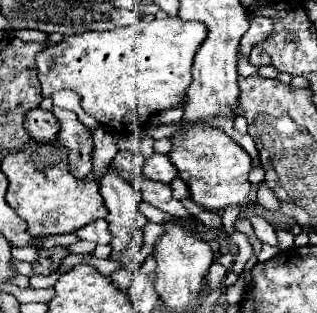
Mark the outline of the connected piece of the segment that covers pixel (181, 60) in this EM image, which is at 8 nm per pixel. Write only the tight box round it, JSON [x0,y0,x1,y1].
[35,17,205,135]

